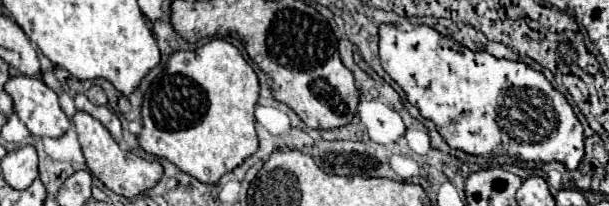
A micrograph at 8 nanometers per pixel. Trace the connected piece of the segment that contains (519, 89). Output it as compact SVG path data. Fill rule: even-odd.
M383 23L383 27L379 27L379 57L381 57L381 67L385 69L385 73L405 91L409 103L415 105L425 119L435 123L437 131L441 133L441 137L445 139L445 143L449 147L465 151L465 153L471 153L471 155L493 155L495 149L501 147L501 149L509 151L511 155L515 155L517 159L523 159L523 161L543 161L543 163L561 161L571 171L577 169L577 165L581 163L581 159L583 159L583 127L581 127L579 119L575 119L575 113L573 113L571 105L567 103L567 99L559 91L553 89L553 85L547 81L547 77L541 71L535 71L529 65L519 63L519 61L497 59L497 57L493 57L493 55L489 55L485 51L471 51L471 49L463 47L461 43L457 43L455 39L439 35L437 31L433 31L431 27L425 27L425 25L417 25L411 31L403 31L401 27L397 27L393 23Z

